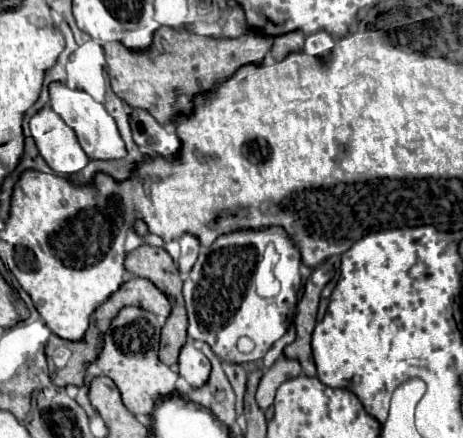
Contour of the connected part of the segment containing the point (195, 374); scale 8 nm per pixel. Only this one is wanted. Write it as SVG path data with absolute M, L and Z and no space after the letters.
M186 343L182 347L180 359L178 359L178 373L180 377L184 377L192 387L202 387L208 383L210 373L212 373L212 365L210 361L204 357L202 351L198 351L194 345Z

